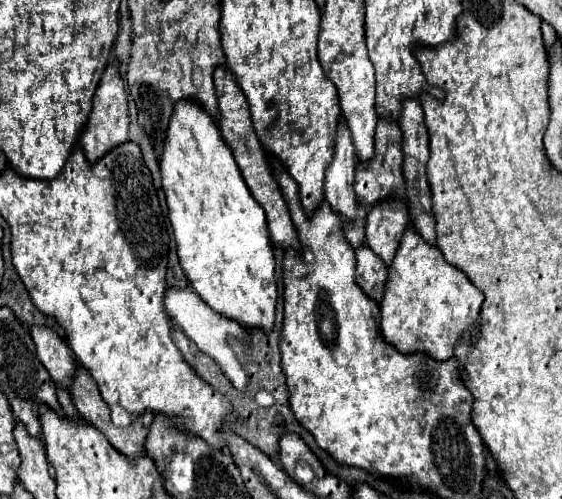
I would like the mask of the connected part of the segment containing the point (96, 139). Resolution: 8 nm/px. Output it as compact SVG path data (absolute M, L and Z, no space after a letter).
M110 63L100 79L100 85L94 95L94 107L90 113L90 119L86 123L86 129L80 137L80 147L90 163L100 161L110 149L116 145L122 145L128 141L128 99L124 91L124 83L118 73L118 63Z

